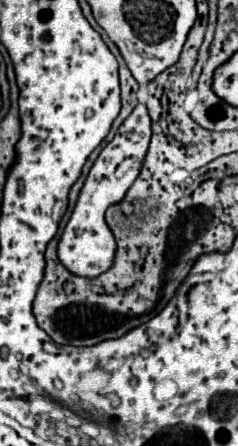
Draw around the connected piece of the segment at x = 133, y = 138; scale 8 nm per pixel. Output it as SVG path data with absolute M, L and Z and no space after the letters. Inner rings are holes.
M138 104L134 108L134 112L118 128L114 140L96 158L96 162L84 182L84 188L80 192L78 204L64 228L60 244L58 244L58 258L66 266L66 270L70 270L72 274L84 276L84 278L98 278L100 274L104 274L112 268L114 254L116 254L116 240L104 220L104 214L106 214L108 206L124 200L128 188L138 178L144 156L148 152L150 138L152 138L152 122L150 122L146 104ZM122 164L124 164L122 172L116 174L116 170Z

